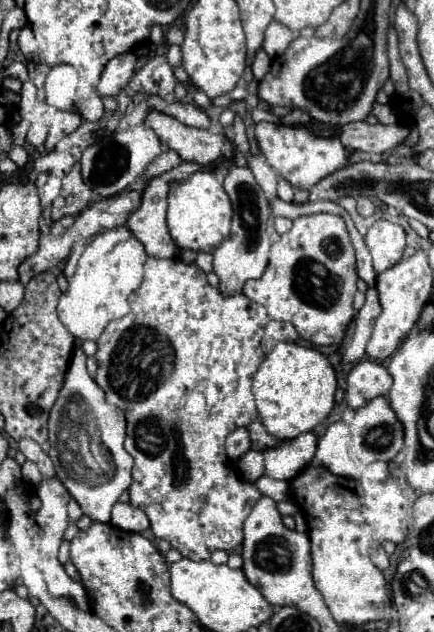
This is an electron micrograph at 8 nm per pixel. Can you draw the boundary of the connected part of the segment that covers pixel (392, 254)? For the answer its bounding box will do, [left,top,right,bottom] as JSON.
[365,219,405,273]

